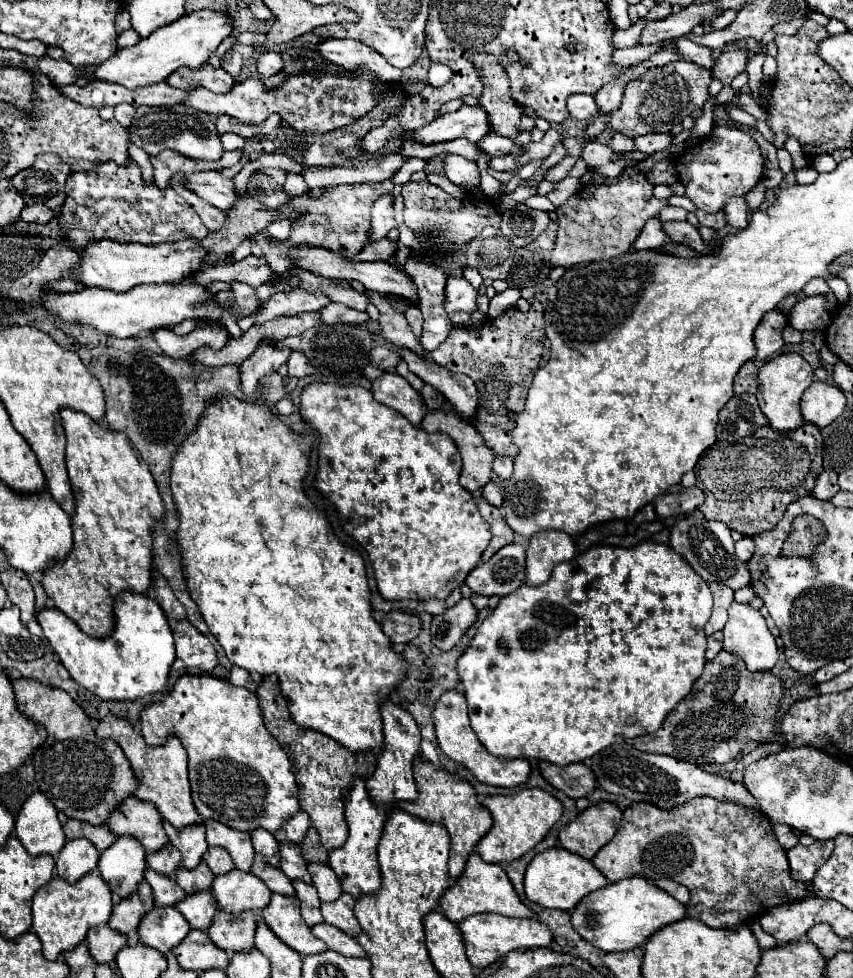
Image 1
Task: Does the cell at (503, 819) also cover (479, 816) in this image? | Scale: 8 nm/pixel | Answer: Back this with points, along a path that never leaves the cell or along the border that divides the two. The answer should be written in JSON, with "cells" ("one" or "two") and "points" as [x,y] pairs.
{"cells":"two","points":[[474,850],[476,844],[486,836],[493,824],[490,811],[482,804]]}

